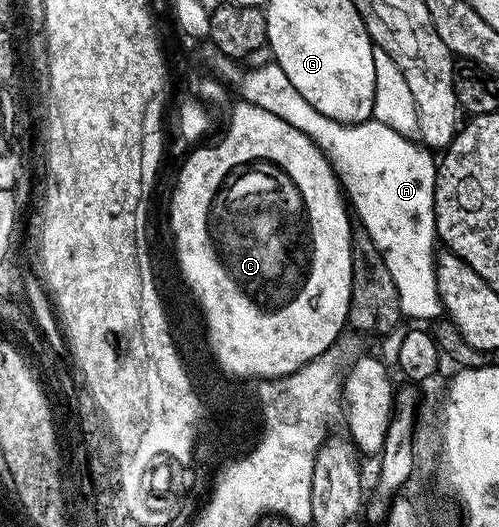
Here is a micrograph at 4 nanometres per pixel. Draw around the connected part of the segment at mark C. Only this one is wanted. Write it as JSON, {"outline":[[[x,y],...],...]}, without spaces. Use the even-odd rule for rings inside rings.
{"outline":[[[244,158],[244,162],[232,162],[212,198],[208,198],[208,210],[204,210],[204,234],[208,234],[208,250],[216,258],[216,266],[228,274],[228,282],[248,298],[248,306],[256,306],[260,314],[284,314],[292,306],[292,298],[304,294],[308,278],[312,278],[312,266],[316,266],[316,234],[312,234],[312,210],[308,210],[308,198],[300,190],[300,182],[288,174],[288,166],[280,166],[276,158]]]}

